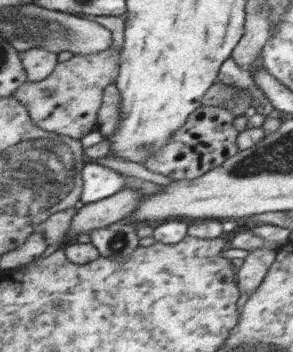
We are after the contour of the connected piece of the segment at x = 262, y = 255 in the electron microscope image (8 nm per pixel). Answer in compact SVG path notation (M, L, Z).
M261 245L249 251L243 262L237 267L237 288L243 294L250 295L260 285L270 264L274 261L276 250L268 245Z

